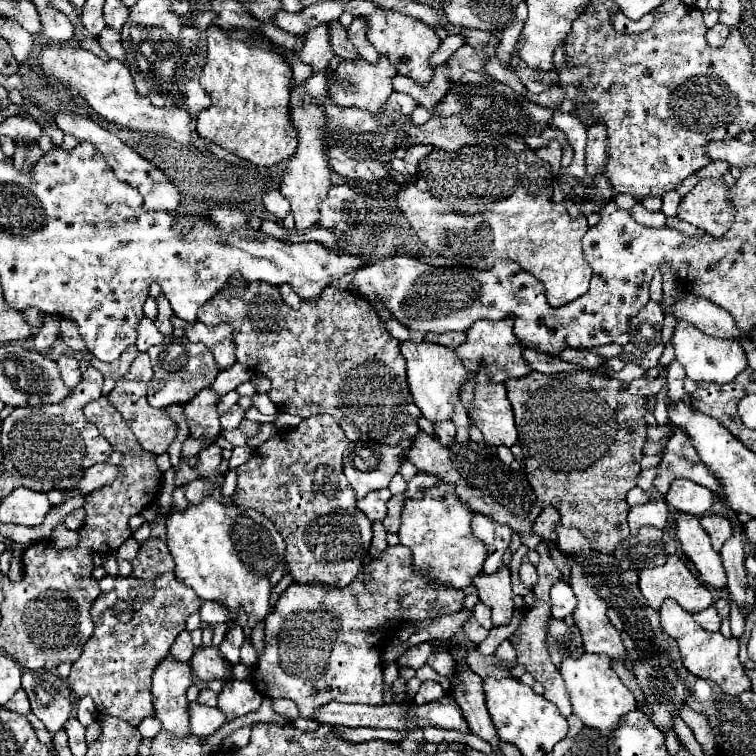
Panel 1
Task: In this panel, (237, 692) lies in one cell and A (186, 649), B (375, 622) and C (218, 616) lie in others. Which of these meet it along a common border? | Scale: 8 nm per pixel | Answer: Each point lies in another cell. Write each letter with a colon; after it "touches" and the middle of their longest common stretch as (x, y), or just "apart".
A: apart
B: touches (256, 687)
C: apart

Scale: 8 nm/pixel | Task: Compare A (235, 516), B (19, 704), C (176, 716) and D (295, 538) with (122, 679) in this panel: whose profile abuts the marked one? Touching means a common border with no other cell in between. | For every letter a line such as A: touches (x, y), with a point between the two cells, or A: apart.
A: touches (174, 564)
B: apart
C: touches (152, 682)
D: apart

